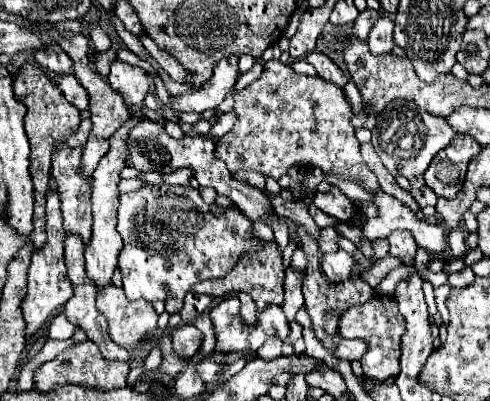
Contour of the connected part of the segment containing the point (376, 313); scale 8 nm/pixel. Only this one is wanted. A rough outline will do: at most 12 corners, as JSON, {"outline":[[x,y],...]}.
{"outline":[[392,296],[348,308],[338,334],[368,344],[360,358],[372,380],[400,374],[406,332]]}

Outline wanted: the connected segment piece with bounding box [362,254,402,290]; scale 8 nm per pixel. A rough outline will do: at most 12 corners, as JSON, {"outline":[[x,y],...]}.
{"outline":[[388,254],[362,278],[376,290],[402,262]]}

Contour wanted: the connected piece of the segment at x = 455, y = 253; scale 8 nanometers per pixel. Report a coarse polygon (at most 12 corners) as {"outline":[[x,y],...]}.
{"outline":[[452,229],[447,242],[453,257],[462,258],[468,252],[463,231]]}

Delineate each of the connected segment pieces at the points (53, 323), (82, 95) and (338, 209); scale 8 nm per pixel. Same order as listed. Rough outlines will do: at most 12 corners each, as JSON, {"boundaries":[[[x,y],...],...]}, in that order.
{"boundaries":[[[64,312],[48,324],[48,336],[66,340],[74,334],[74,324]],[[72,74],[60,76],[66,100],[80,110],[88,108],[88,94]],[[336,186],[316,194],[316,208],[350,222],[356,208]]]}

